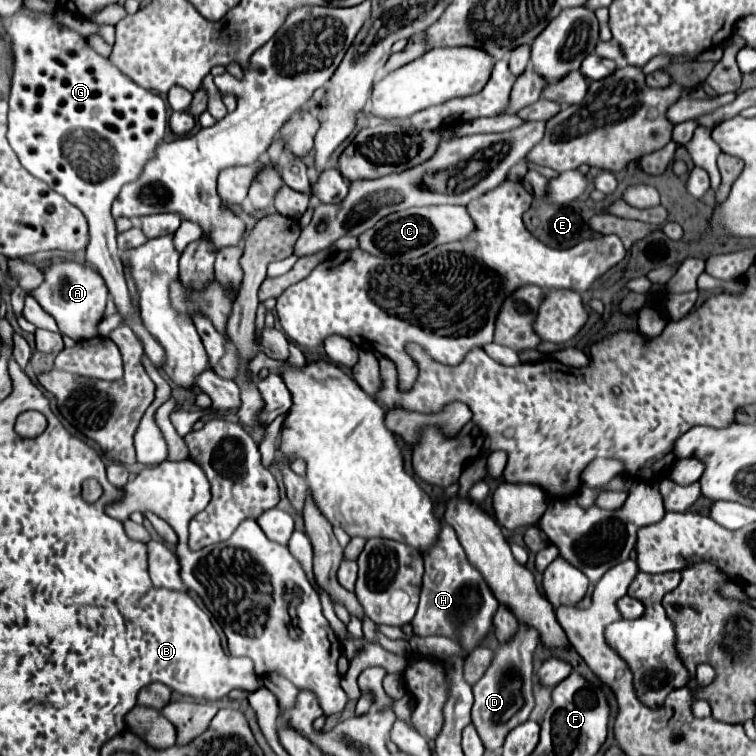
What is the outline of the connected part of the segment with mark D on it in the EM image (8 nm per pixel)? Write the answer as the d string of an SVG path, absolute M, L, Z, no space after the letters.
M520 625L514 639L500 645L494 651L494 661L490 663L484 677L474 685L474 705L472 705L472 723L488 751L500 751L506 735L528 721L534 709L532 697L532 653L538 645L538 633L526 625Z

